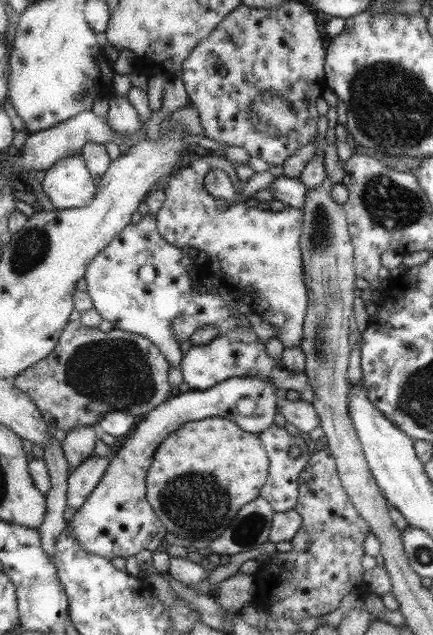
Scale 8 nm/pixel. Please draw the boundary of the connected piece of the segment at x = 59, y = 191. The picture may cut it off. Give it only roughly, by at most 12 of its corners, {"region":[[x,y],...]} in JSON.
{"region":[[79,154],[45,170],[39,185],[53,209],[82,208],[95,184]]}

